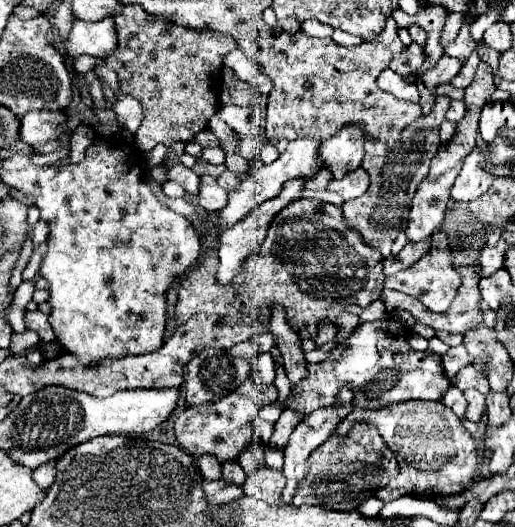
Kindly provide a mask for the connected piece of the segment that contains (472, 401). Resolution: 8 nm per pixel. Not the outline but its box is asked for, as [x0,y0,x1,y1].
[463,390,485,422]

